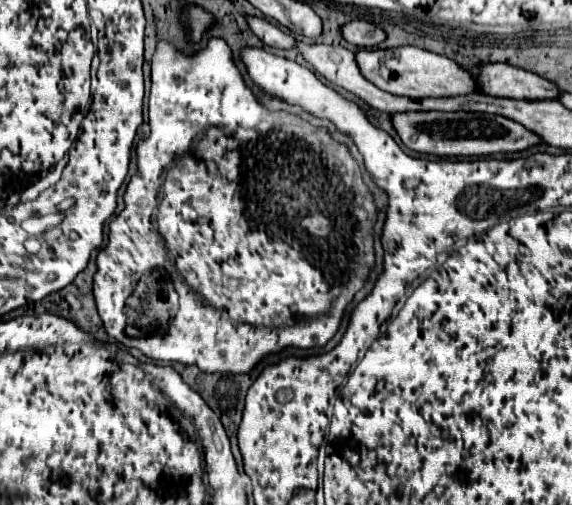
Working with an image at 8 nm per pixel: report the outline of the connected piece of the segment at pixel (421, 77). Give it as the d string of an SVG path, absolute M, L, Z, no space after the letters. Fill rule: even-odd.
M396 47L396 49L360 49L356 53L356 63L360 73L392 95L404 95L410 99L424 99L424 97L454 97L474 93L474 79L472 75L456 65L452 59L418 49L418 47Z

